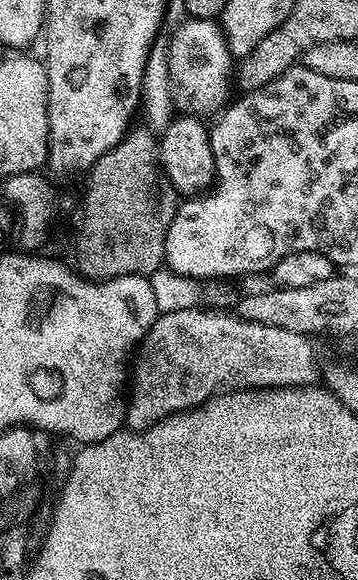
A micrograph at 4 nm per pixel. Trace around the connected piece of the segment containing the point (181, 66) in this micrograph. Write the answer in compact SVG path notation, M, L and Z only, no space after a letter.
M187 18L172 34L167 44L168 74L171 78L174 93L174 107L180 113L206 117L206 112L218 113L228 103L231 88L233 89L233 57L222 27L215 20L196 20Z

